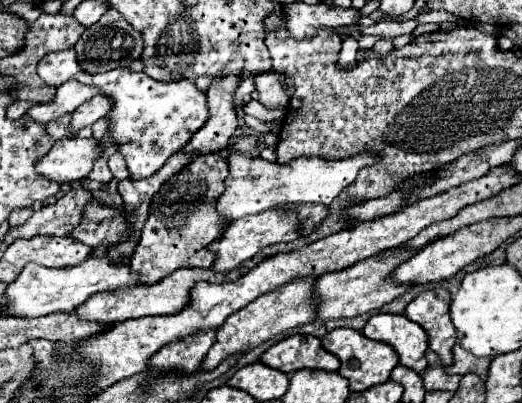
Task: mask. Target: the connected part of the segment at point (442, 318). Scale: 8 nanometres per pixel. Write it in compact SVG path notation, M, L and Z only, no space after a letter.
M434 288L422 292L406 308L406 318L420 324L428 338L430 348L440 356L442 364L452 364L452 348L456 344L456 330L450 320L452 296L446 288Z

